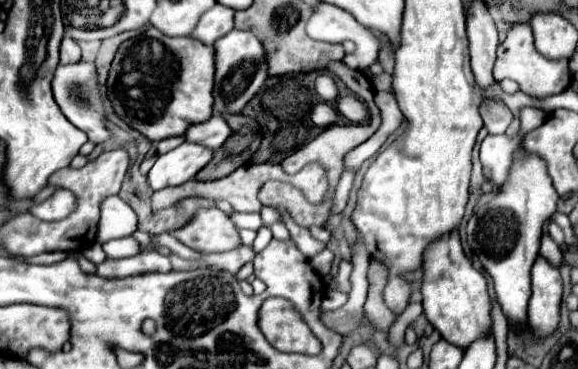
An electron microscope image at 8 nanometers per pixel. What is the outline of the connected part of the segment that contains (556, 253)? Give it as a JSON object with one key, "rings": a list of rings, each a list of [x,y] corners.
{"rings":[[[548,233],[542,235],[540,255],[546,255],[546,259],[550,259],[550,263],[554,263],[556,267],[560,267],[560,263],[562,263],[562,249],[552,241],[552,237]]]}

